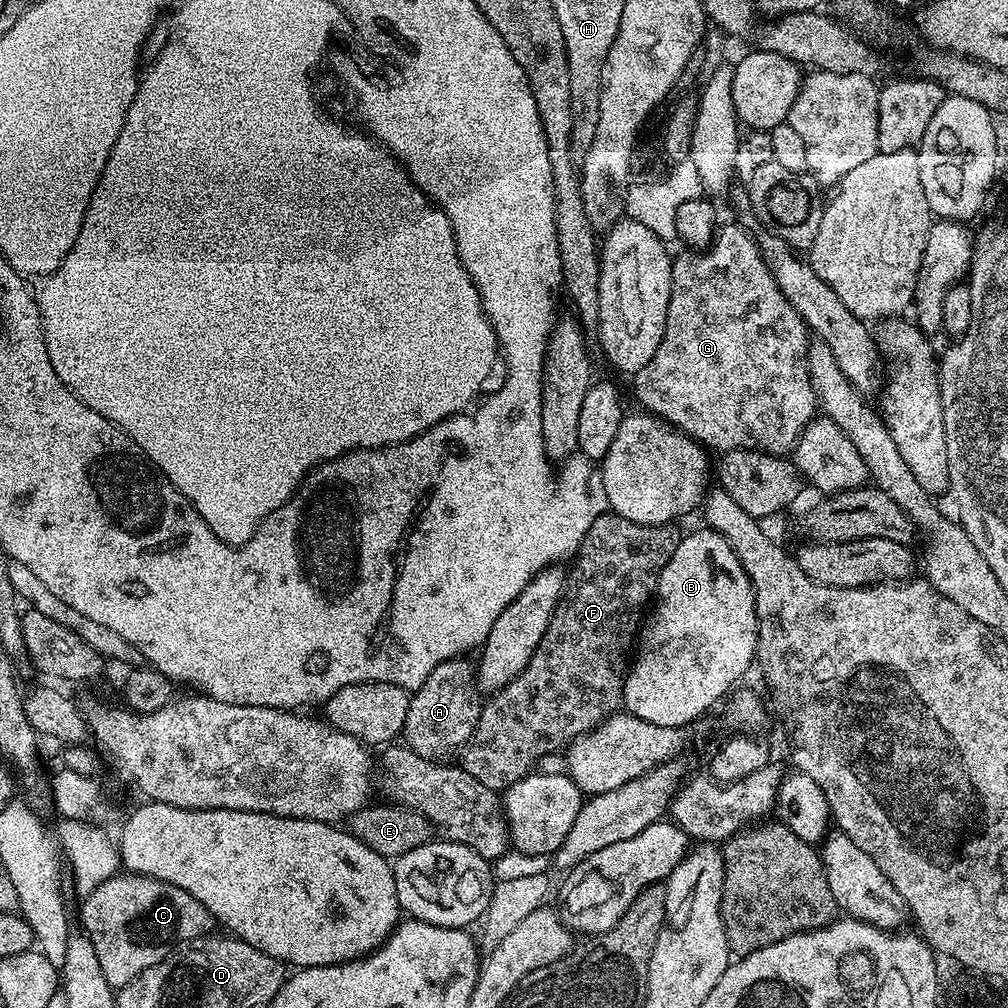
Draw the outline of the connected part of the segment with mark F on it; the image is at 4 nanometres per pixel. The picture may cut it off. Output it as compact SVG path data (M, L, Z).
M605 514L598 517L594 522L594 526L590 526L590 530L586 530L586 534L580 539L580 548L574 557L576 565L573 566L572 572L570 568L570 571L567 573L564 594L561 596L558 606L550 618L550 626L546 626L546 634L542 638L538 650L534 650L526 670L522 670L522 674L518 674L518 678L514 678L506 687L495 693L489 699L492 700L489 704L487 701L483 705L477 726L473 730L473 736L462 749L462 755L464 755L462 767L474 778L478 778L478 782L482 782L482 786L493 790L509 788L514 782L518 782L524 776L529 775L537 767L535 764L543 756L548 756L551 752L558 751L559 748L561 750L567 749L573 740L576 740L579 736L586 735L587 732L603 723L605 719L621 711L624 703L624 680L630 667L630 653L633 651L634 641L637 639L642 627L640 615L643 614L644 607L646 607L646 612L650 601L655 597L656 587L660 581L662 570L666 566L666 562L670 562L670 558L676 549L678 532L675 532L674 529L675 527L666 524L639 524L638 522L630 522L626 518L615 514Z

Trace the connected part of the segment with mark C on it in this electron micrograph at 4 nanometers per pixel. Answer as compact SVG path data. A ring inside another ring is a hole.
M129 871L110 877L94 891L87 893L83 899L79 927L84 935L90 938L94 954L98 954L102 974L106 974L106 982L110 982L114 990L127 986L131 980L142 975L145 968L162 962L185 942L209 935L211 928L208 927L213 927L214 924L206 906L202 906L198 898L194 898L194 894L186 894L182 886L174 886L166 880L159 880L154 876L140 876Z

